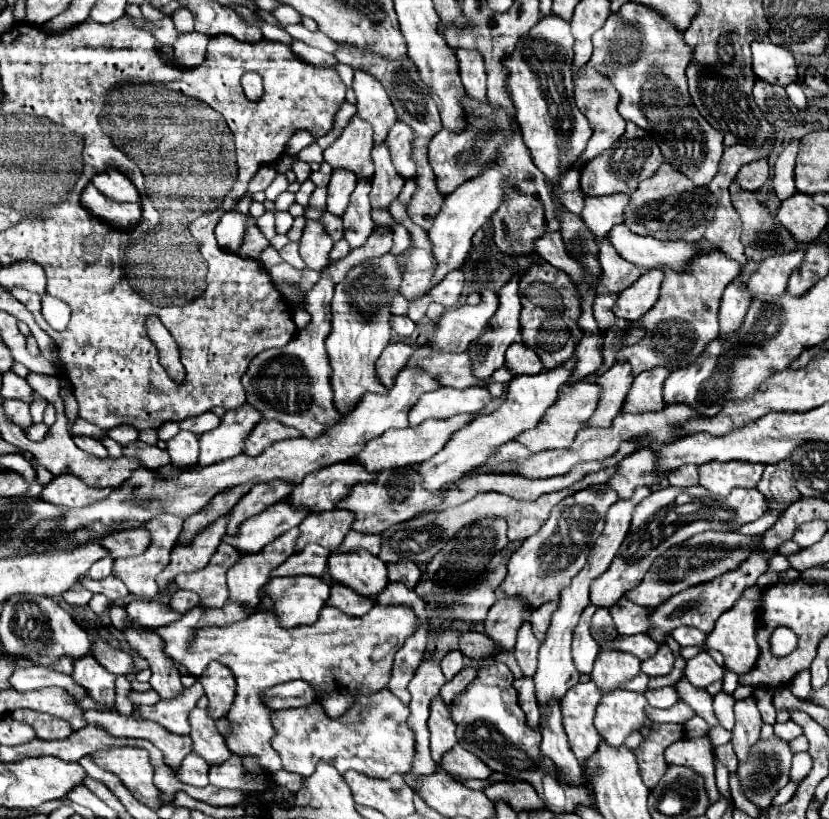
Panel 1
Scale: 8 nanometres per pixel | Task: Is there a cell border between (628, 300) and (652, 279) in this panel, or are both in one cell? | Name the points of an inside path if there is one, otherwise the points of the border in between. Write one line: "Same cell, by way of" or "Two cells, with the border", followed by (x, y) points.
Same cell, by way of (641, 291)

